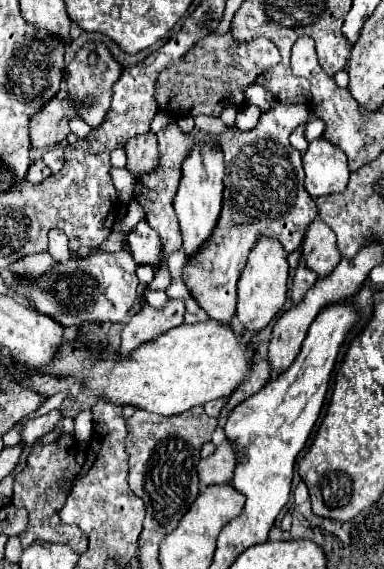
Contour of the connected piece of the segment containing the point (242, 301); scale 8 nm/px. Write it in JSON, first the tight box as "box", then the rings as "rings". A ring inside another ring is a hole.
{"box":[236,237,288,331],"rings":[[[260,237],[248,255],[248,263],[238,279],[238,307],[236,317],[244,325],[246,331],[264,329],[284,307],[288,297],[288,259],[286,251],[278,239]]]}

